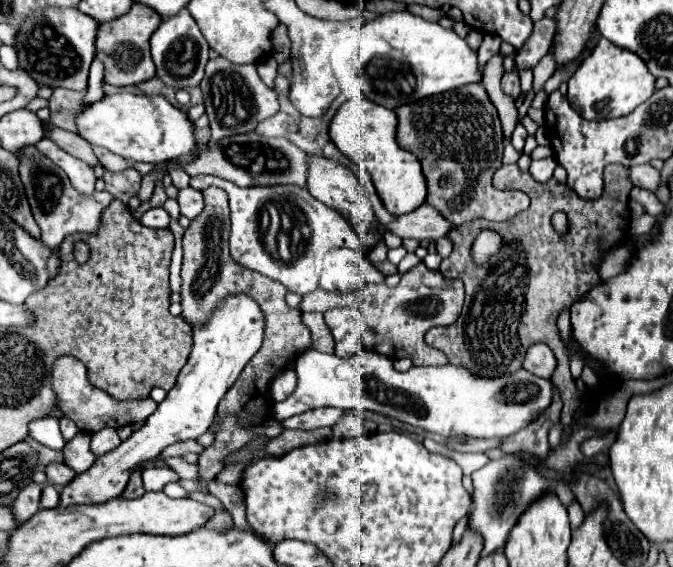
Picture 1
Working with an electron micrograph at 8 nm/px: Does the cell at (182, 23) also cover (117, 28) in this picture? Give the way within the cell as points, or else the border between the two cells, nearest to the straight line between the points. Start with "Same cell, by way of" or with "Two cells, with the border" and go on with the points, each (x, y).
Two cells, with the border (156, 76), (155, 65), (151, 56), (150, 37), (154, 34), (154, 31), (156, 31), (156, 29), (160, 27), (163, 20)

